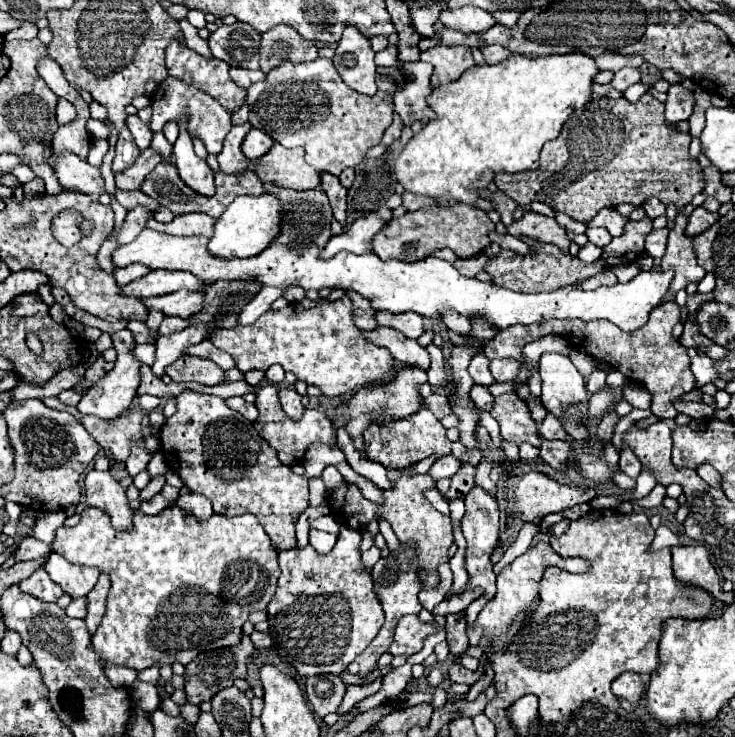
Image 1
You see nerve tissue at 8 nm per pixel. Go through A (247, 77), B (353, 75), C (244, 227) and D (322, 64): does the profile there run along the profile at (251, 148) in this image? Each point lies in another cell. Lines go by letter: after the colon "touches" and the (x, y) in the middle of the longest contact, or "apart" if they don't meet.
A: apart
B: apart
C: apart
D: touches (265, 133)

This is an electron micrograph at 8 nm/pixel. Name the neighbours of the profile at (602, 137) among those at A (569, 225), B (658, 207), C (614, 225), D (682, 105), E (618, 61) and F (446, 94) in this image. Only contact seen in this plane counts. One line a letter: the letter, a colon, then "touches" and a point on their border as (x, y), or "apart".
A: touches (571, 217)
B: touches (657, 199)
C: touches (598, 211)
D: touches (663, 116)
E: apart
F: touches (542, 147)

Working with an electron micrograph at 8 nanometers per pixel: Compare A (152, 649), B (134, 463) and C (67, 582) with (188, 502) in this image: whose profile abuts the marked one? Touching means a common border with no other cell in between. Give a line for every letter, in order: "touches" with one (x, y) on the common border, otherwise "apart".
A: touches (202, 521)
B: apart
C: apart

